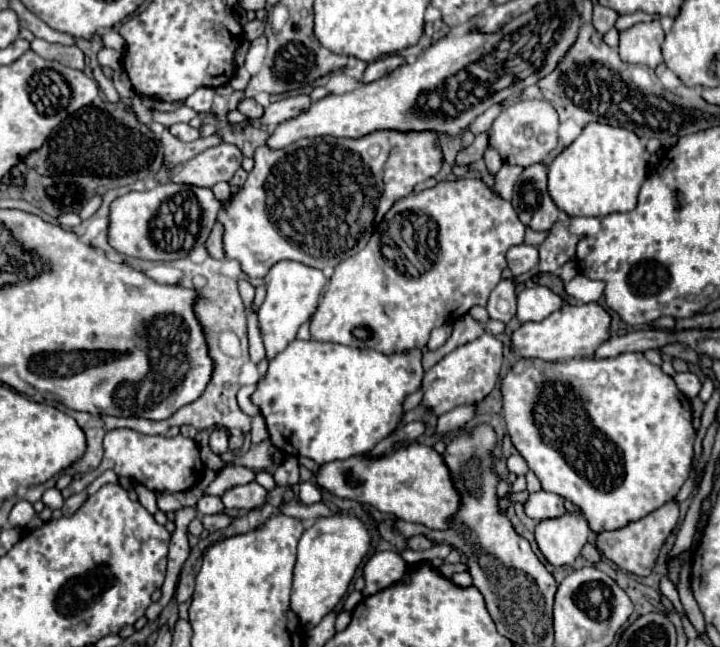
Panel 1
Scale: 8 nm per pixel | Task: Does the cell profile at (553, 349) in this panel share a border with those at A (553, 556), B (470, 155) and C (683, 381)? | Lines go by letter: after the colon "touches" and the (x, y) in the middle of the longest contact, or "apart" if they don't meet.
A: apart
B: apart
C: apart

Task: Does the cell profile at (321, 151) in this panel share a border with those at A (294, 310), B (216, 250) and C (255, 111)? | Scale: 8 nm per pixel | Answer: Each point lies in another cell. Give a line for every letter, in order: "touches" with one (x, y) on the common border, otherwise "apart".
A: touches (298, 262)
B: touches (222, 238)
C: apart

